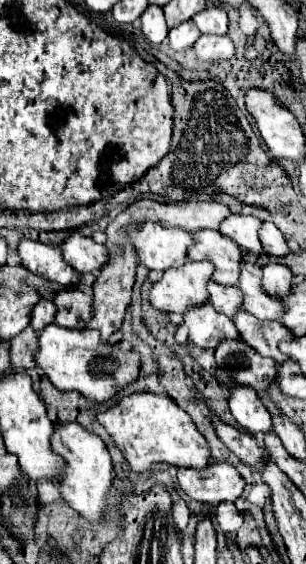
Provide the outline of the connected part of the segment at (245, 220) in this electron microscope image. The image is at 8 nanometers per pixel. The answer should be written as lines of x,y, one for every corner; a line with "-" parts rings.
232,214
220,224
220,234
232,238
240,248
252,254
264,254
258,230
260,230
260,220
254,216

